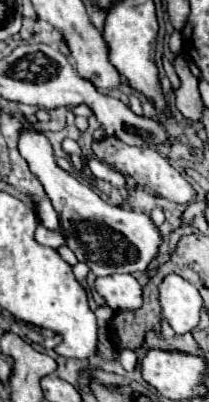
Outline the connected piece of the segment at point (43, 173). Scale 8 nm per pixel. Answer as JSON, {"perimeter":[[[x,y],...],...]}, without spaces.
{"perimeter":[[[25,128],[19,138],[19,152],[53,202],[53,208],[59,214],[59,226],[61,234],[65,236],[65,244],[73,250],[79,262],[85,262],[95,276],[133,274],[147,270],[147,266],[157,258],[161,246],[159,228],[147,214],[103,202],[91,186],[81,184],[75,176],[55,164],[51,144],[39,132]]]}

